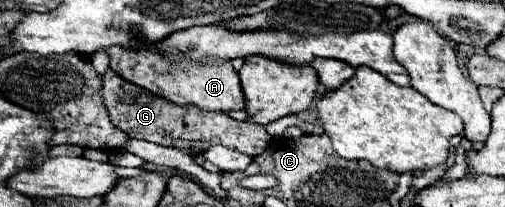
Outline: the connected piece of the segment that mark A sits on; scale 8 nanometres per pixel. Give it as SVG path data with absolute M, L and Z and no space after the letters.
M110 46L108 52L110 52L110 68L118 70L118 74L124 80L134 82L174 104L198 106L202 110L212 110L212 112L242 110L246 106L240 76L234 70L232 62L202 64L186 58L182 52L178 52L178 56L164 56L160 52L152 52L146 48L132 50L122 46Z

